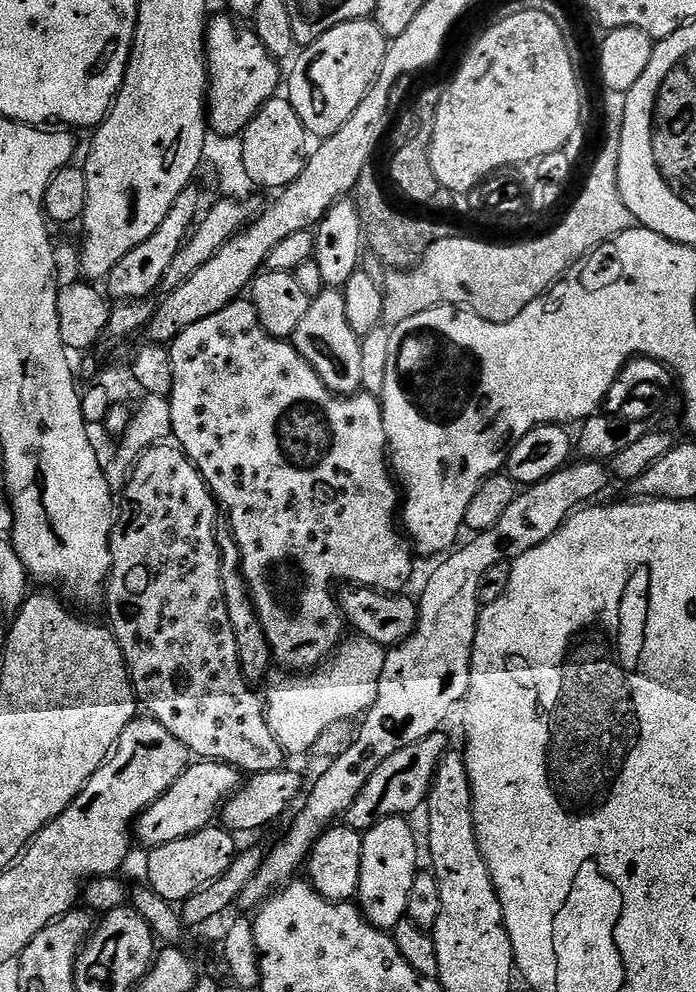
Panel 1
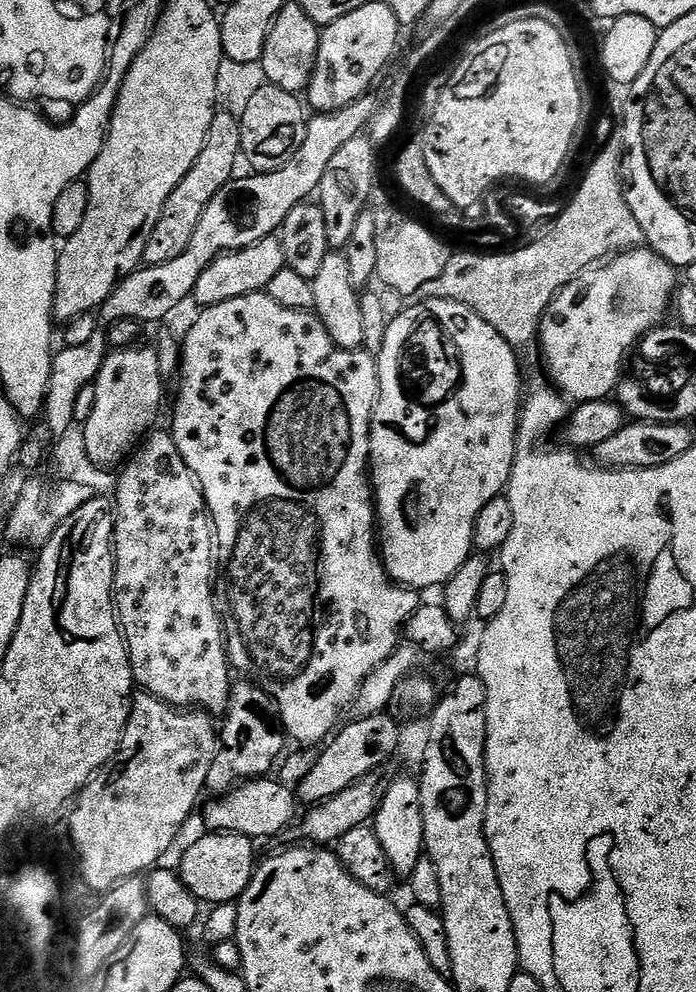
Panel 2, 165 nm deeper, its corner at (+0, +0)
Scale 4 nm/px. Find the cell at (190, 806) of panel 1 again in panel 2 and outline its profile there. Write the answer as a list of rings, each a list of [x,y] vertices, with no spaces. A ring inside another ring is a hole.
[[[261,778],[259,780],[246,780],[243,784],[212,798],[208,805],[205,803],[204,824],[208,832],[233,832],[239,836],[247,836],[253,842],[261,842],[267,836],[276,836],[284,832],[297,819],[296,808],[298,809],[298,796],[287,784],[281,784],[276,778]]]

